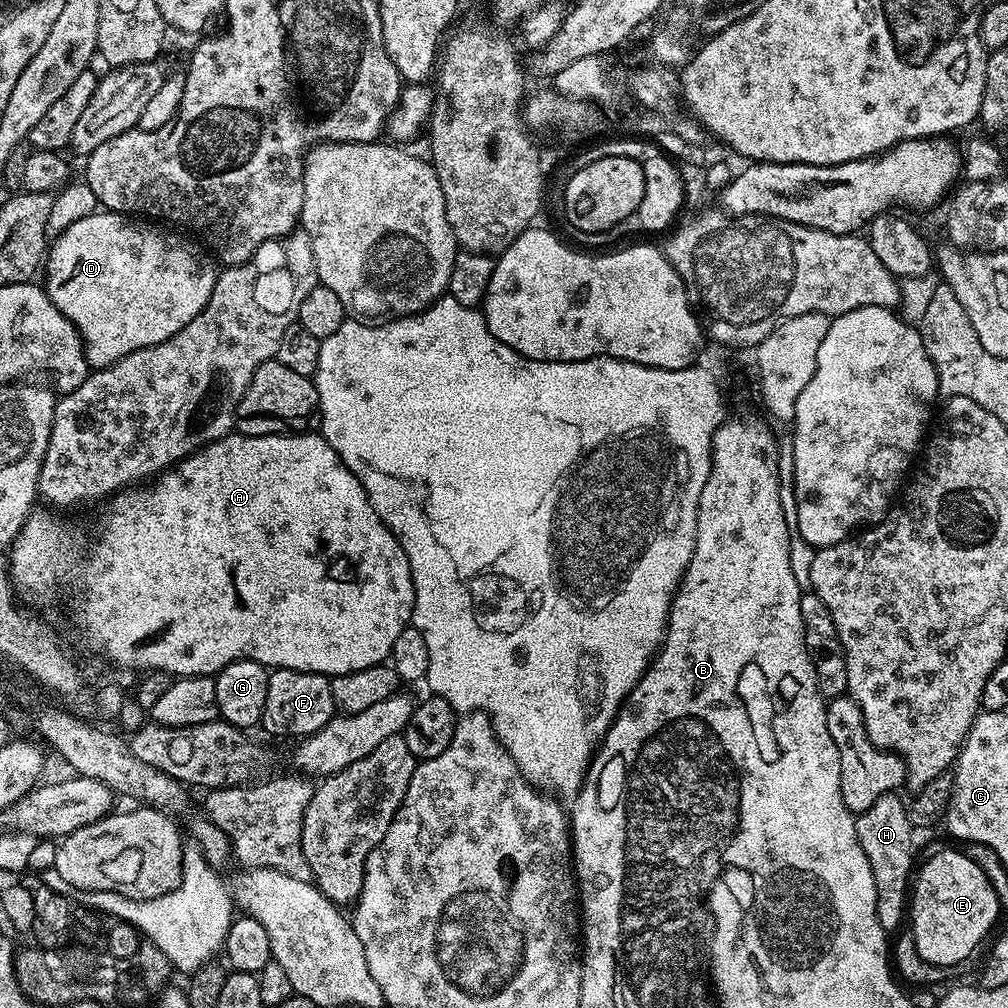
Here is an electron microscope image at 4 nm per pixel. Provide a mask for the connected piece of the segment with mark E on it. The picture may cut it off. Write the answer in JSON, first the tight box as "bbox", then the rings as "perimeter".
{"bbox":[910,848,1000,970],"perimeter":[[[944,848],[936,852],[924,865],[919,865],[910,888],[910,931],[918,954],[926,962],[934,962],[938,966],[952,970],[964,959],[973,955],[976,947],[989,939],[988,931],[996,924],[1000,916],[1000,896],[992,885],[990,877],[976,860],[971,860],[964,852],[955,852],[952,848]]]}

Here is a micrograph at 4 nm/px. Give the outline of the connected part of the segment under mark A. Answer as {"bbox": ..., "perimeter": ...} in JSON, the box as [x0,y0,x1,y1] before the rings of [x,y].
{"bbox":[10,434,416,678],"perimeter":[[[229,434],[220,440],[216,440],[212,444],[207,444],[204,448],[197,450],[194,455],[187,456],[179,464],[169,468],[167,472],[160,473],[155,482],[149,483],[147,486],[133,486],[111,497],[110,505],[112,504],[112,509],[105,514],[104,521],[100,524],[100,533],[97,534],[96,541],[89,546],[88,552],[84,552],[83,534],[74,525],[67,524],[60,517],[63,515],[53,514],[51,511],[48,511],[48,513],[33,510],[29,514],[28,520],[22,526],[22,530],[16,536],[16,540],[10,549],[10,575],[17,593],[24,595],[25,592],[28,596],[37,596],[38,599],[44,600],[55,590],[56,583],[68,584],[68,592],[72,595],[72,612],[76,615],[77,622],[84,624],[84,632],[92,639],[93,646],[106,659],[113,660],[120,668],[140,668],[139,670],[169,672],[174,678],[183,678],[185,676],[215,677],[217,672],[220,672],[226,666],[230,666],[230,662],[253,660],[254,662],[263,664],[269,670],[273,668],[289,668],[290,670],[298,670],[299,672],[318,672],[321,676],[331,678],[333,676],[345,676],[351,672],[366,670],[375,664],[385,663],[392,655],[394,638],[398,638],[398,634],[402,634],[402,630],[409,627],[412,623],[412,611],[414,610],[414,598],[416,595],[414,594],[414,582],[412,581],[412,571],[410,570],[408,555],[402,550],[402,546],[398,542],[396,535],[385,526],[382,518],[378,518],[378,514],[374,510],[374,506],[370,502],[370,498],[366,494],[362,482],[358,478],[354,478],[354,474],[340,461],[338,454],[326,443],[323,435],[308,435],[312,434],[285,434],[282,436],[242,436],[239,434]]]}

